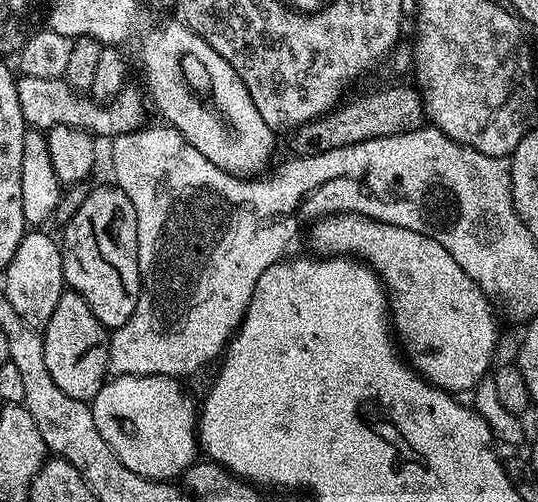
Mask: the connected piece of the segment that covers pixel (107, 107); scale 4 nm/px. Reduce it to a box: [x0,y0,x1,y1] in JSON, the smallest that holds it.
[17,75,146,138]

